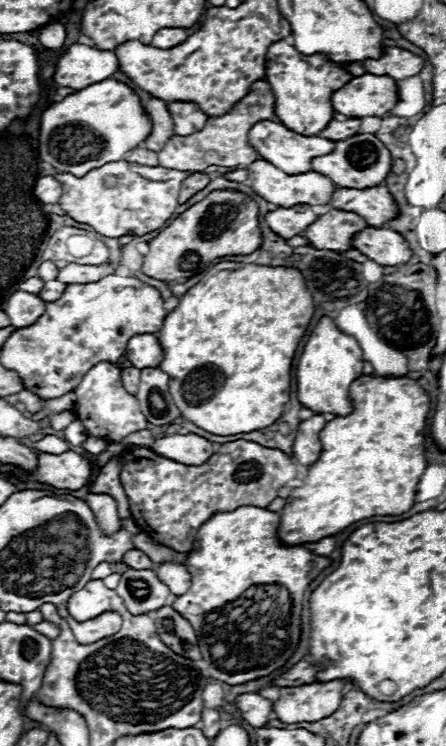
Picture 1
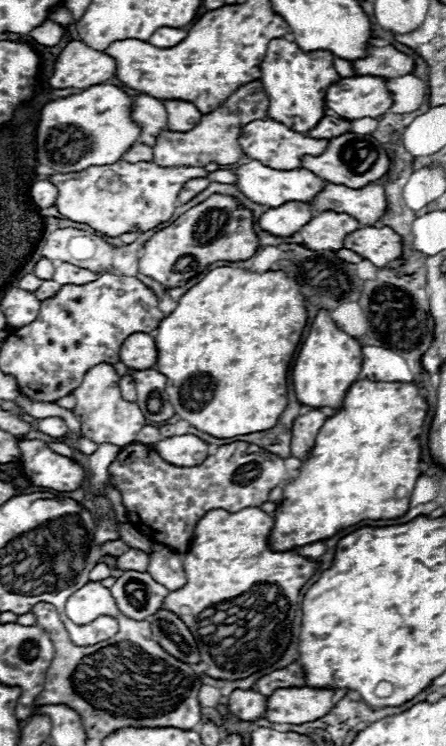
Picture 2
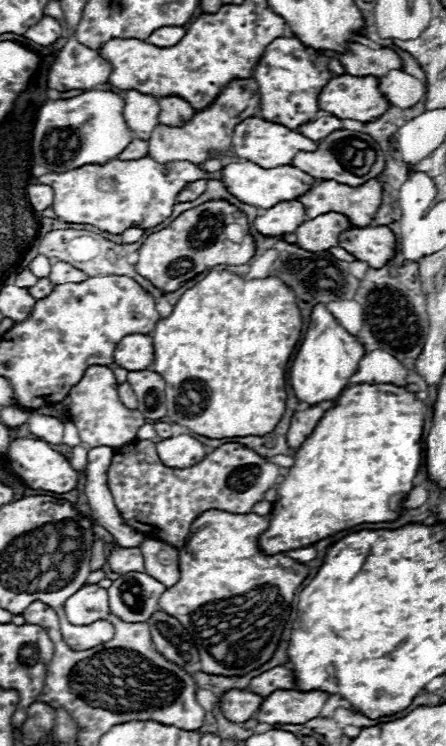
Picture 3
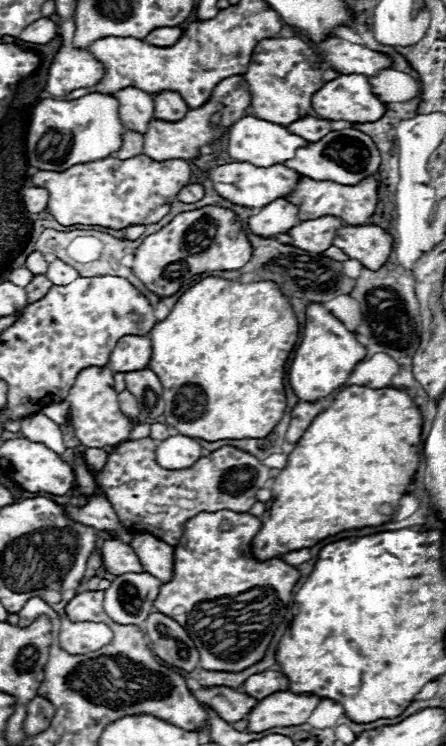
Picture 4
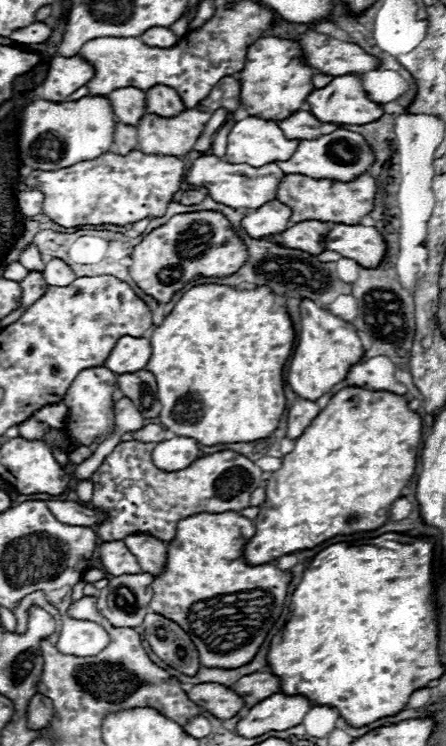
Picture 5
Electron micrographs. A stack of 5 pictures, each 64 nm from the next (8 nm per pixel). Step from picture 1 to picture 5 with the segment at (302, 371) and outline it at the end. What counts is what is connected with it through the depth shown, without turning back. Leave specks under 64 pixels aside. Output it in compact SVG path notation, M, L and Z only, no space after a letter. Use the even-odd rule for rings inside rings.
M302 300L300 316L302 316L300 340L294 350L286 378L290 388L300 398L316 400L328 394L336 384L340 384L346 378L348 370L364 356L364 350L352 324L336 318L328 310L316 306L312 300Z

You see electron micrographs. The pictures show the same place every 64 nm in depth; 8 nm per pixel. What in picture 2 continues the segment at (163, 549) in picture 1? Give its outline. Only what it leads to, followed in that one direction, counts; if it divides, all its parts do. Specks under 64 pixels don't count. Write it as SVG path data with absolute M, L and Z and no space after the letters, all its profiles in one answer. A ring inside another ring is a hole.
M118 524L118 526L120 526L120 538L122 538L130 548L142 550L142 552L146 552L146 554L152 552L152 542L150 542L144 534L140 534L132 524L124 524L124 528L122 528L122 524Z

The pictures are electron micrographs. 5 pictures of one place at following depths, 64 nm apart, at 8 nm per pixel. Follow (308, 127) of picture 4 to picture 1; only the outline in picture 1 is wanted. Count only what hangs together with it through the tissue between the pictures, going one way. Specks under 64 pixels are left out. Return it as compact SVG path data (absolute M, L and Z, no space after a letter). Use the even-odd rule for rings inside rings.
M348 118L348 120L332 120L326 130L322 130L318 136L328 138L328 140L344 140L360 130L360 118Z

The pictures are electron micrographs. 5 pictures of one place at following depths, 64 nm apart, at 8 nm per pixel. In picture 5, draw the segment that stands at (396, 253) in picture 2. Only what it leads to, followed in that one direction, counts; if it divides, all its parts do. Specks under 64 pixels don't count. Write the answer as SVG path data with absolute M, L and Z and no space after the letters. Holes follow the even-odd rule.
M336 224L328 236L326 236L326 250L336 250L338 254L342 254L344 258L352 258L356 260L362 268L376 268L384 254L386 254L386 240L382 238L382 234L372 228L372 226L362 226L362 224L356 224L356 226L346 226L346 224Z

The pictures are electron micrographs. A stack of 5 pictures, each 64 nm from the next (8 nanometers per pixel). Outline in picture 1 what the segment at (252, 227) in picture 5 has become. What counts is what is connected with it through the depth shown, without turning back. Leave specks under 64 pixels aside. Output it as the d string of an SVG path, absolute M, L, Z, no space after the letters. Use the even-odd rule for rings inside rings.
M296 204L290 208L278 208L270 212L264 220L270 226L270 230L276 230L282 238L292 238L302 234L318 216L314 214L310 204Z

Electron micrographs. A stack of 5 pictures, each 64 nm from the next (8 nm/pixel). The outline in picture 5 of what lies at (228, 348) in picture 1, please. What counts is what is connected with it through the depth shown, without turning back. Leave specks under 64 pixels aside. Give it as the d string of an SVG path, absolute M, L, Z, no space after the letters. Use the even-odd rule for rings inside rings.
M200 284L190 288L150 336L152 356L146 370L156 376L158 398L162 402L160 424L206 446L266 438L278 428L286 408L282 370L292 352L294 338L292 318L286 306L274 306L274 292L268 286L240 290L224 284Z

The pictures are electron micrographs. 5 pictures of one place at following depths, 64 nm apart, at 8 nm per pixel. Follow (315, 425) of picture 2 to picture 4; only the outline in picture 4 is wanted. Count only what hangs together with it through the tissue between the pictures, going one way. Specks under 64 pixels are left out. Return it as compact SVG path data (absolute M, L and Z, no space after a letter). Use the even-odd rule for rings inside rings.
M325 398L316 402L298 402L296 408L292 410L292 420L290 420L290 426L286 432L286 442L296 444L302 438L302 434L308 430L308 426L312 424L312 420L328 406Z

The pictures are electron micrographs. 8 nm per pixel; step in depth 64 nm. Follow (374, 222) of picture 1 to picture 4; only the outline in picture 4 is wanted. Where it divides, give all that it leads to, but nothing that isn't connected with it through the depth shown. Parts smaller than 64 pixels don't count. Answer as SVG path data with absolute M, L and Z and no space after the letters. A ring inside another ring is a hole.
M300 178L296 190L286 198L288 202L300 206L300 220L308 220L308 218L320 218L320 216L338 216L342 220L346 220L350 226L362 226L368 222L368 218L374 214L376 204L378 204L378 184L374 178L366 178L356 186L344 186L344 184L336 184L330 180L322 180L316 182L312 178Z

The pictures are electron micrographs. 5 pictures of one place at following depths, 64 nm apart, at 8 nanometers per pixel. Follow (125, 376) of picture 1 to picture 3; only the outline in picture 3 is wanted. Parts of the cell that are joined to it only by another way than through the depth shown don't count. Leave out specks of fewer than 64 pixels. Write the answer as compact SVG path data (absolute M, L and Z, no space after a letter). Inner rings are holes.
M124 382L124 384L118 386L118 396L120 396L120 400L122 400L122 404L126 408L138 408L136 394L134 394L134 390L132 390L132 386L128 382Z

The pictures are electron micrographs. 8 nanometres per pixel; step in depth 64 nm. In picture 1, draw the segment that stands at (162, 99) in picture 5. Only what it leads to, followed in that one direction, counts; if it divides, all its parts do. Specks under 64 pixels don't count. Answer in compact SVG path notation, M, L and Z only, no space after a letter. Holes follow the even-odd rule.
M170 102L168 110L170 110L174 126L176 126L174 130L180 136L188 136L188 134L194 134L196 130L202 130L204 122L208 118L200 110L200 106L194 102Z

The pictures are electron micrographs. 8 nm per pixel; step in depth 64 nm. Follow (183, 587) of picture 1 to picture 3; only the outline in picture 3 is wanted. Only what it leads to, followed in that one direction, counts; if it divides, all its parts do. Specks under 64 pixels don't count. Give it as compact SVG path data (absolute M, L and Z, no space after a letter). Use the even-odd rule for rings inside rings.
M146 538L142 546L138 546L144 554L144 566L146 572L152 574L158 582L162 582L166 588L174 586L180 580L180 566L178 566L178 550L174 546L168 546L160 540Z

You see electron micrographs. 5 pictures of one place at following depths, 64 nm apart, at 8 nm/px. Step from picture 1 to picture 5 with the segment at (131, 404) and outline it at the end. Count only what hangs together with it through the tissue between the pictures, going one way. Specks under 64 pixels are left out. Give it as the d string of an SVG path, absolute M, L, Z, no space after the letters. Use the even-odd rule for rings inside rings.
M106 366L86 368L74 378L62 402L68 406L68 420L64 424L64 430L68 432L68 436L76 446L78 444L90 446L98 436L114 434L114 400L112 400L114 384L116 384L116 374Z

